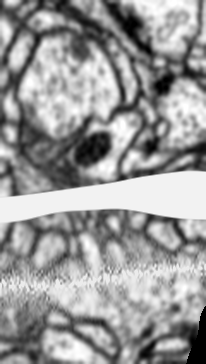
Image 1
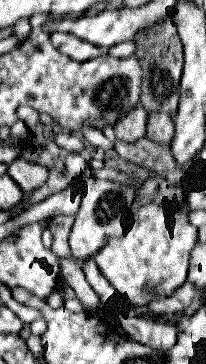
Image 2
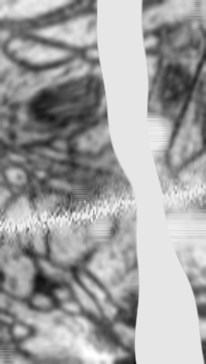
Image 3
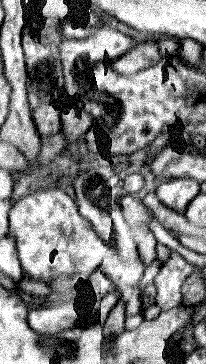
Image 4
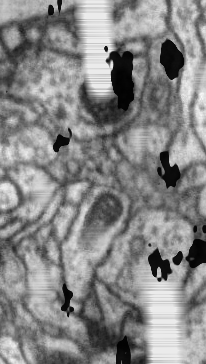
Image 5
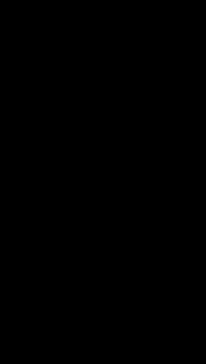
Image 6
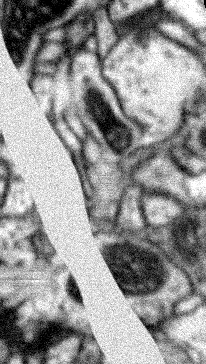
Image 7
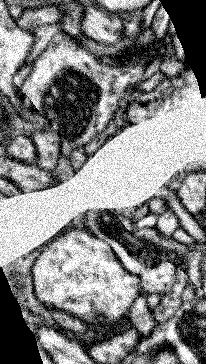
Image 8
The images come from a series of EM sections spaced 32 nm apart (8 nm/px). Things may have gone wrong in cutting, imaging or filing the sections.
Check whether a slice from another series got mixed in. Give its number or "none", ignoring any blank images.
none

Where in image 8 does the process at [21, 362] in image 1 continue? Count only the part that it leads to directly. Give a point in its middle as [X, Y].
[30, 20]

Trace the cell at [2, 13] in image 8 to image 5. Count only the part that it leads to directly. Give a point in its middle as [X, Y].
[146, 18]

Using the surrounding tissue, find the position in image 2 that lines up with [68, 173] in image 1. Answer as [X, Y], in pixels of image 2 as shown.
[128, 175]

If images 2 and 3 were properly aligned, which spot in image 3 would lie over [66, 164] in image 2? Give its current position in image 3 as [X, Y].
[8, 175]

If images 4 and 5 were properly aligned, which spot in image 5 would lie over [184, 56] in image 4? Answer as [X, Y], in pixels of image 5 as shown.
[22, 39]

